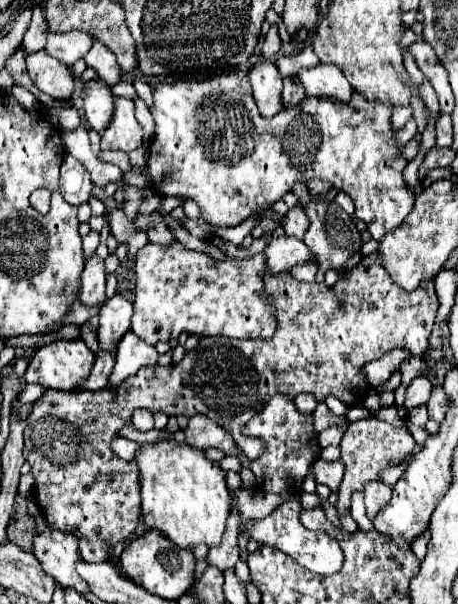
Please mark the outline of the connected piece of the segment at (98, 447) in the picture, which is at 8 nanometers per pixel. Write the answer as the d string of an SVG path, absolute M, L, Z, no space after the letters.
M376 254L362 258L354 270L350 270L336 286L308 284L292 278L284 272L282 278L272 278L272 298L278 314L278 330L274 338L262 340L230 340L230 338L202 338L196 352L188 352L176 366L148 366L138 370L138 374L126 378L118 388L104 388L98 392L60 392L46 390L46 394L34 402L28 426L24 430L24 458L32 466L36 478L32 498L36 500L42 516L50 526L62 526L70 530L80 542L80 554L90 562L104 562L110 548L134 534L140 522L140 486L138 486L138 466L118 458L110 450L110 442L118 436L120 428L130 424L132 412L136 408L148 408L150 412L170 412L170 416L192 418L196 414L206 414L210 420L218 422L224 430L234 434L236 444L248 458L258 458L264 450L262 440L242 438L242 426L262 410L262 406L272 398L272 394L298 396L302 392L314 394L318 402L324 402L328 394L336 396L346 406L356 406L366 400L370 386L366 384L364 366L378 360L392 348L412 348L416 356L422 356L428 348L428 338L434 326L438 298L432 282L422 282L414 292L406 292L394 282L378 262Z

